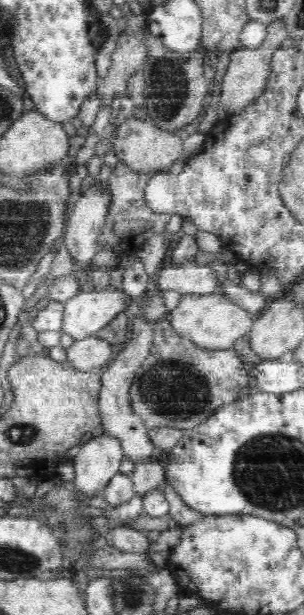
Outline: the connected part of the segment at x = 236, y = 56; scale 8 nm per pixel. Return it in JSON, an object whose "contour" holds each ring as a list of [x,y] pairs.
{"contour":[[[283,18],[269,23],[267,37],[259,47],[240,47],[231,52],[230,62],[225,75],[222,78],[221,87],[220,106],[227,115],[243,112],[249,104],[260,97],[265,85],[267,85],[267,81],[269,81],[273,53],[281,48],[281,43],[288,37],[288,31],[284,23],[285,20],[283,20]]]}

